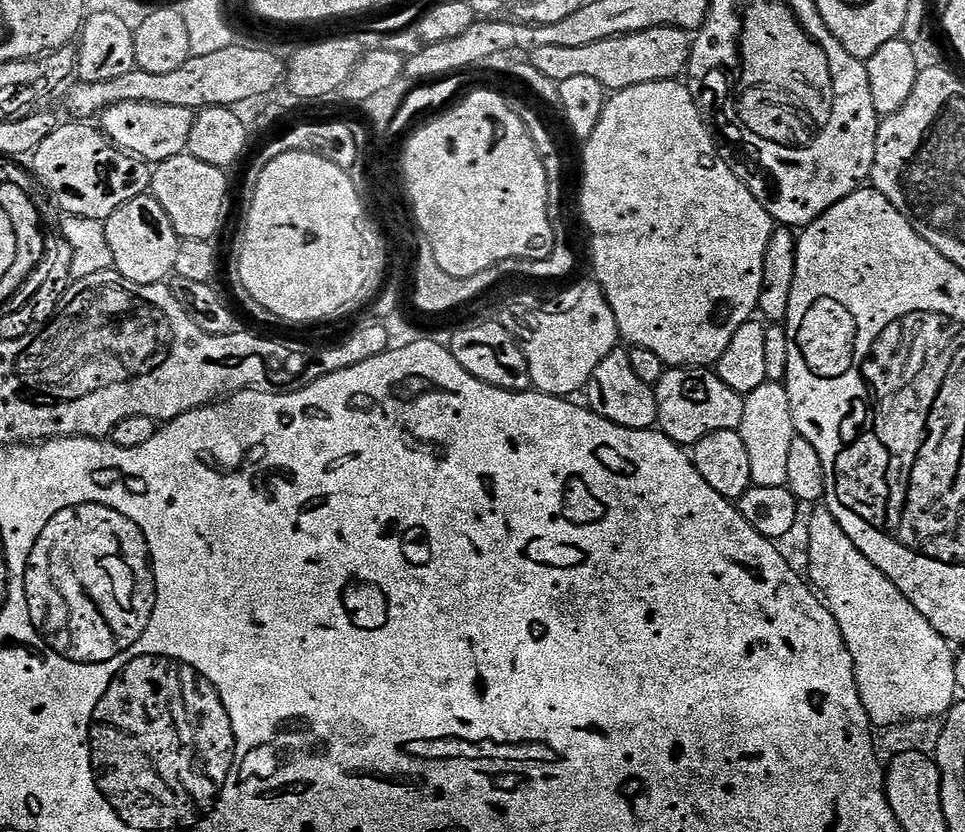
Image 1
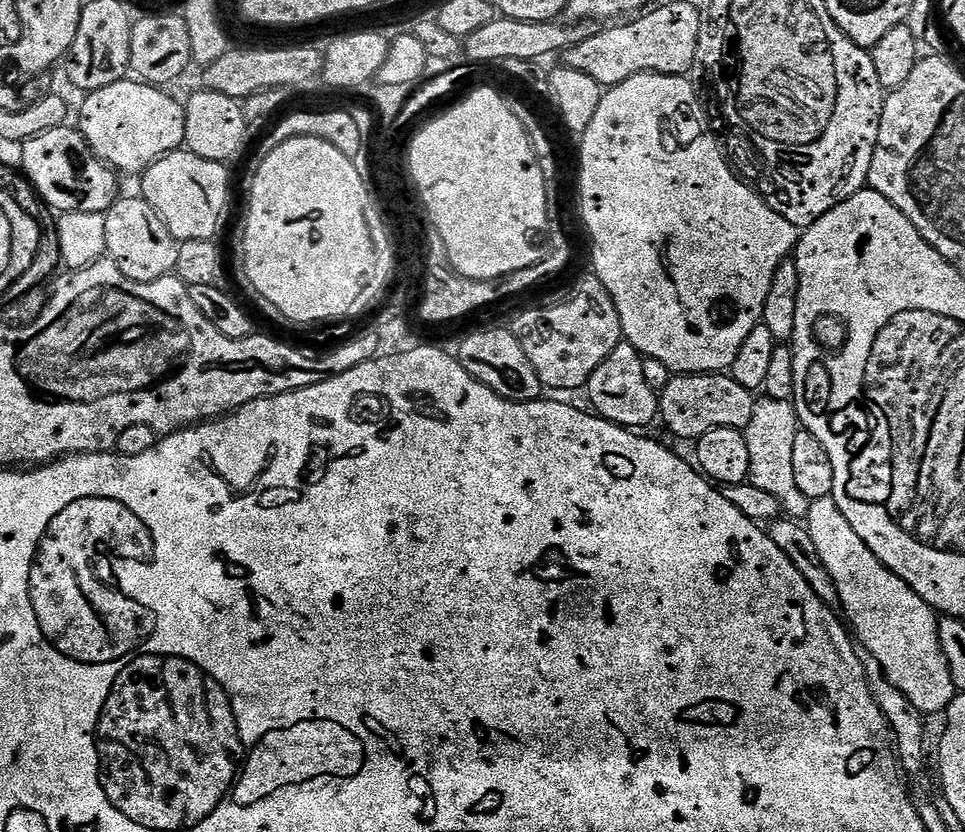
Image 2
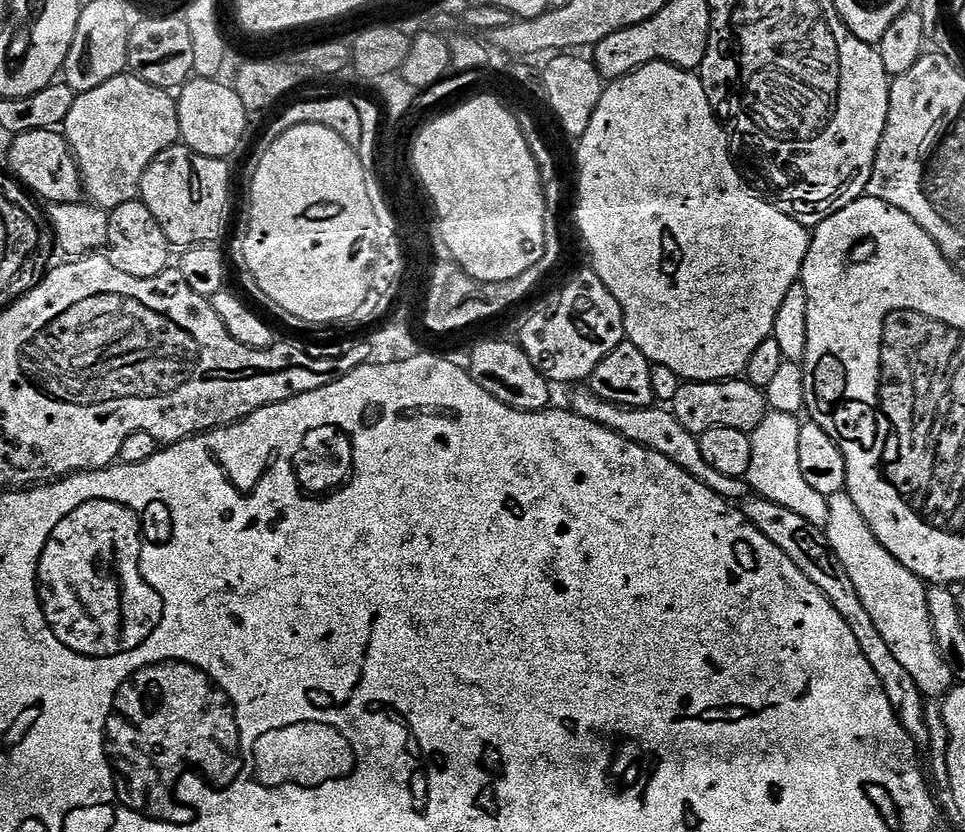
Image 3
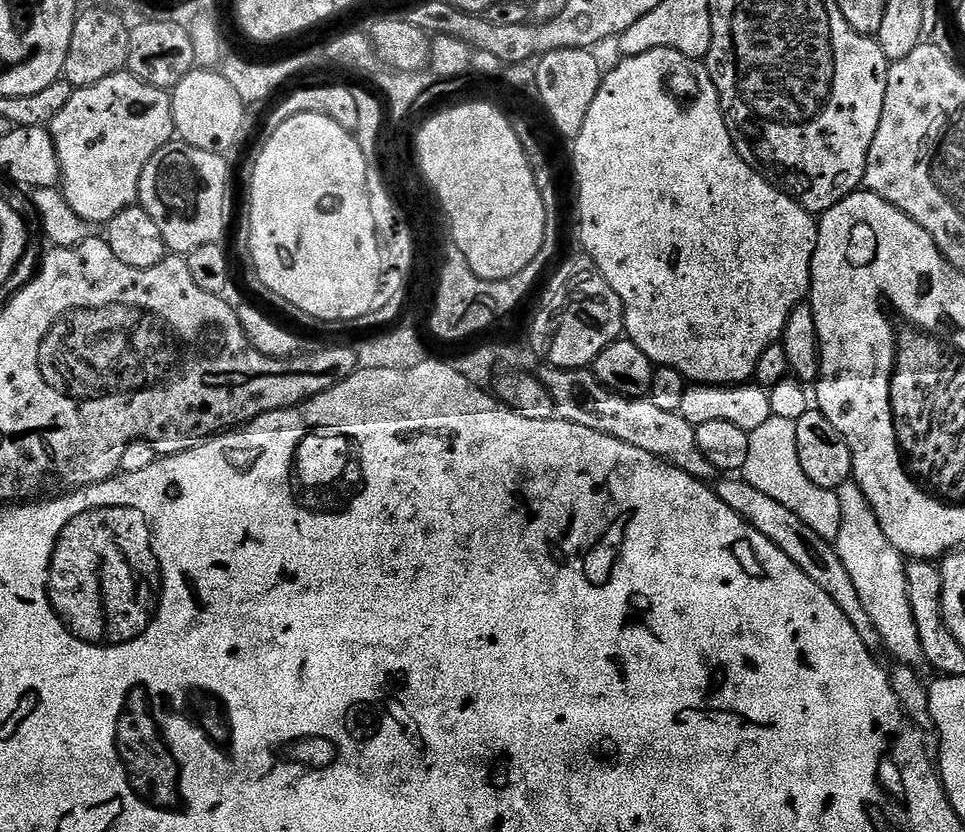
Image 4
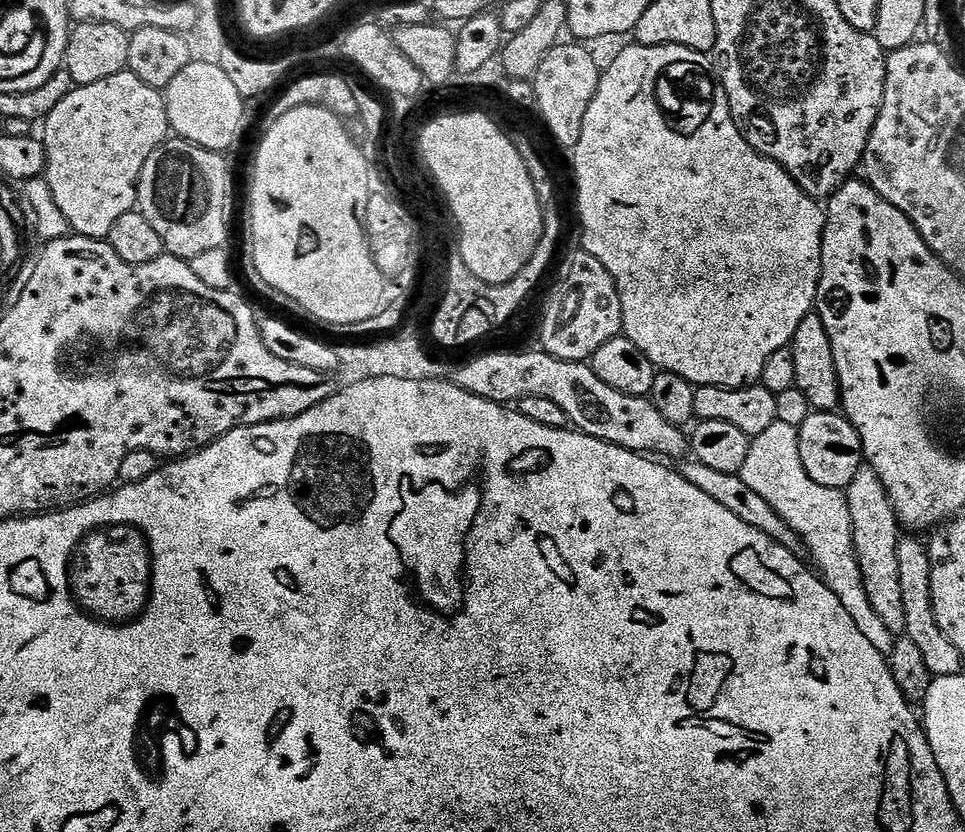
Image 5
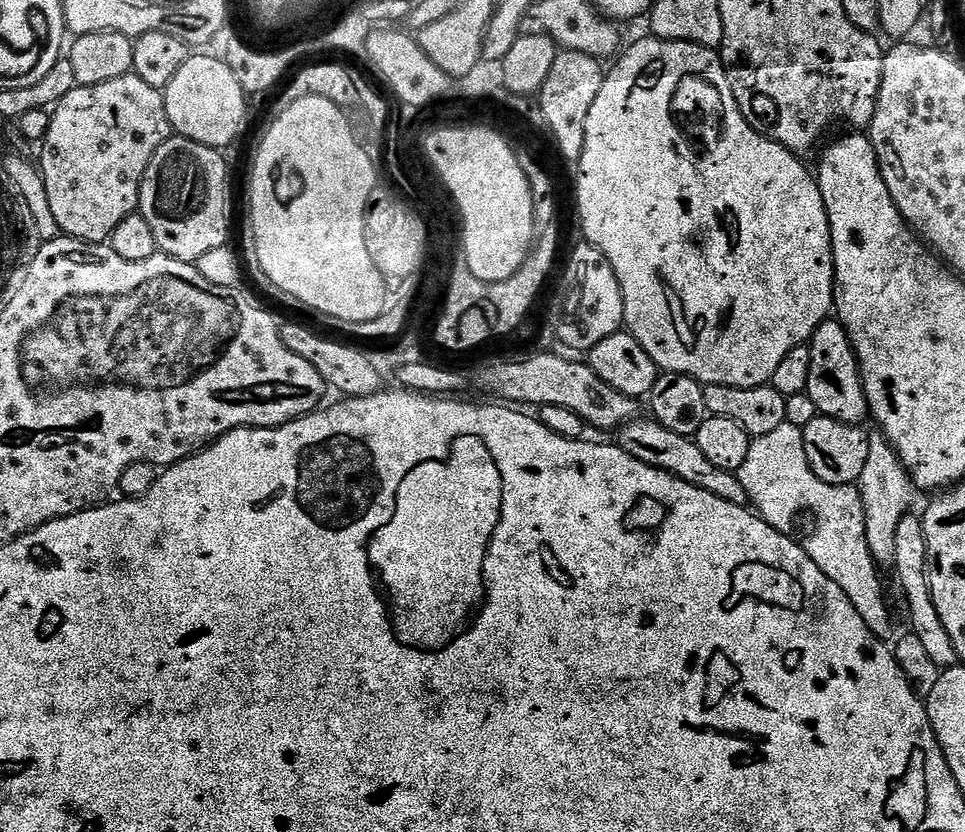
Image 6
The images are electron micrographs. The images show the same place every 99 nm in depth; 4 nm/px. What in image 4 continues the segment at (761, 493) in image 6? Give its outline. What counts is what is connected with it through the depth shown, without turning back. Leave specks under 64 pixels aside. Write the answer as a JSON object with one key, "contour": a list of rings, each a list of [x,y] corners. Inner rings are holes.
{"contour":[[[771,416],[758,430],[748,437],[750,454],[746,454],[746,466],[742,470],[742,479],[754,490],[762,490],[774,502],[786,506],[793,514],[798,514],[814,534],[834,542],[838,538],[838,530],[842,526],[842,506],[838,506],[838,494],[831,488],[823,488],[810,478],[806,478],[806,470],[802,470],[802,462],[798,462],[798,438],[796,422],[786,418]]]}

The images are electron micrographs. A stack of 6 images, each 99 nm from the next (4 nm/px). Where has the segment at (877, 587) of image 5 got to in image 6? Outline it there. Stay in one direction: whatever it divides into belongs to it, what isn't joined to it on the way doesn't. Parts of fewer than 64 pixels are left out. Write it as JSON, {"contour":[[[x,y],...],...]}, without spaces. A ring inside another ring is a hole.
{"contour":[[[882,434],[869,435],[870,454],[866,458],[866,467],[858,481],[860,497],[862,498],[862,510],[866,516],[866,542],[870,554],[876,559],[877,565],[894,565],[894,541],[898,535],[898,522],[909,511],[912,499],[918,495],[918,489],[912,483],[904,463],[898,458],[898,454],[888,440]]]}

